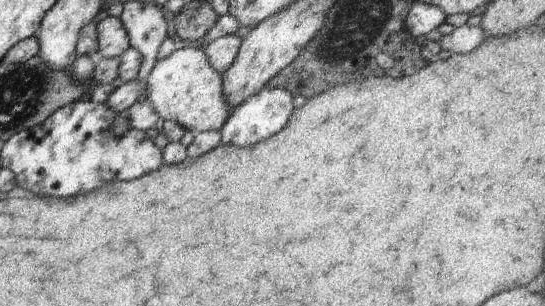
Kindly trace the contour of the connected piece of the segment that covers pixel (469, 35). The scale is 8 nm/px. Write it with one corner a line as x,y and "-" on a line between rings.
463,25
446,29
443,32
440,45
443,50
451,50
460,55
467,54
476,49
489,36
480,26
471,27

